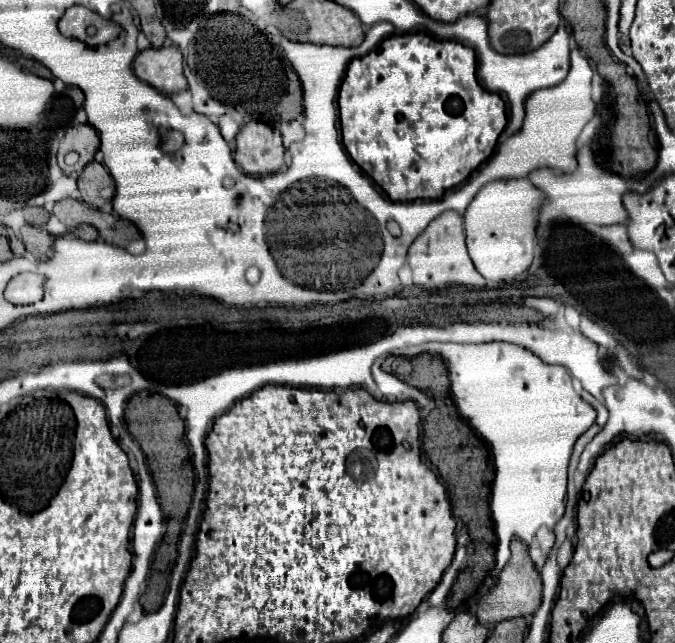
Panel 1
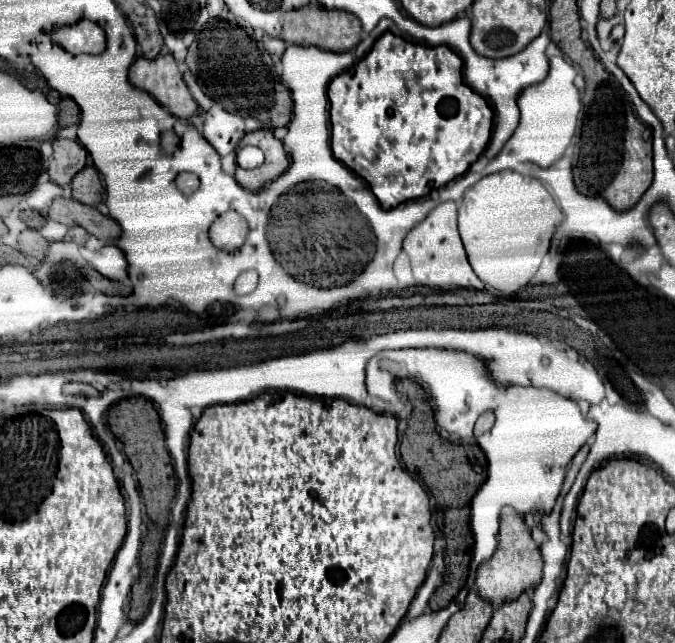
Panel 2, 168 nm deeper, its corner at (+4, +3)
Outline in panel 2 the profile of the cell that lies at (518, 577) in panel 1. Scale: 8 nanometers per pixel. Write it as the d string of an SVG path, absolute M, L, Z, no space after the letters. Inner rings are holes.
M504 509L500 513L500 529L498 529L498 547L494 555L480 563L478 577L476 577L476 589L482 599L492 601L494 605L518 597L522 591L534 589L540 583L542 577L542 555L538 545L534 543L530 529L526 527L524 515L516 509Z

